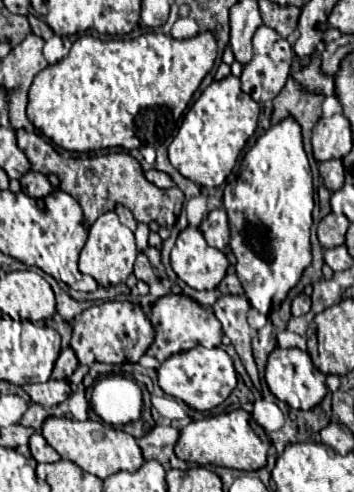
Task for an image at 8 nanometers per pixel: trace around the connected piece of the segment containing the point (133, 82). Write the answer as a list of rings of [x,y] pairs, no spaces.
[[[207,31],[207,33],[199,33],[199,35],[191,37],[191,39],[183,39],[183,41],[173,39],[171,35],[163,35],[163,33],[145,33],[145,35],[137,37],[137,39],[109,39],[107,41],[103,41],[103,39],[99,37],[83,35],[83,37],[79,37],[79,39],[73,43],[73,47],[71,47],[71,51],[69,51],[69,55],[67,55],[65,59],[61,59],[61,61],[55,63],[55,65],[49,65],[47,69],[43,69],[43,71],[35,77],[35,81],[33,81],[31,89],[29,89],[27,117],[29,117],[29,121],[31,121],[47,139],[51,139],[57,147],[67,149],[67,151],[85,153],[85,151],[99,151],[99,149],[107,149],[107,147],[123,147],[123,149],[139,149],[139,147],[143,147],[143,145],[159,147],[161,143],[165,143],[165,141],[177,131],[183,111],[187,109],[187,105],[189,105],[193,93],[197,91],[199,83],[203,81],[203,77],[211,71],[211,67],[213,67],[213,63],[215,63],[215,57],[217,57],[217,43],[215,43],[215,39],[213,39],[213,35],[211,35],[209,31]]]

